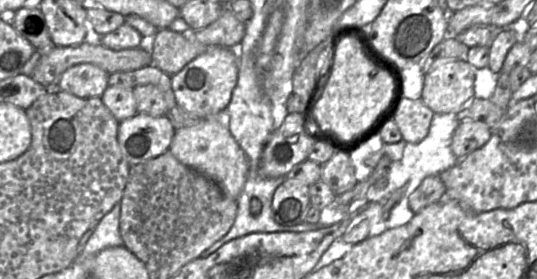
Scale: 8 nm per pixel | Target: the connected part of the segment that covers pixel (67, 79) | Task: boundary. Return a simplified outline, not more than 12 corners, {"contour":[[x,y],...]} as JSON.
{"contour":[[94,64],[62,74],[58,87],[79,98],[101,97],[109,75]]}

